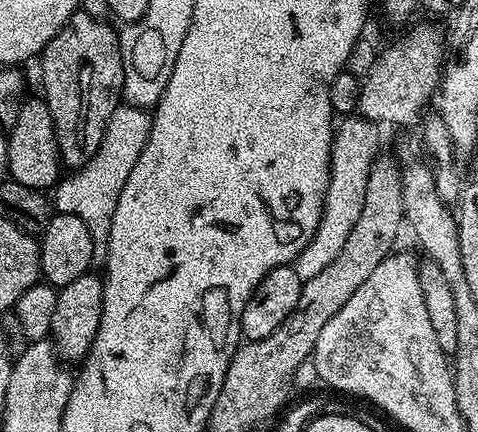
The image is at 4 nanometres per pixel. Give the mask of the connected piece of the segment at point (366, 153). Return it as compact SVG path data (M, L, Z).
M345 117L336 124L323 217L319 221L319 229L315 229L315 237L311 237L309 244L297 254L291 264L302 281L315 277L315 273L320 273L322 269L327 269L327 265L331 265L331 261L339 257L339 249L343 249L351 229L355 229L355 221L359 221L359 213L363 210L367 179L373 162L382 150L380 130L382 128L374 120L360 117Z

